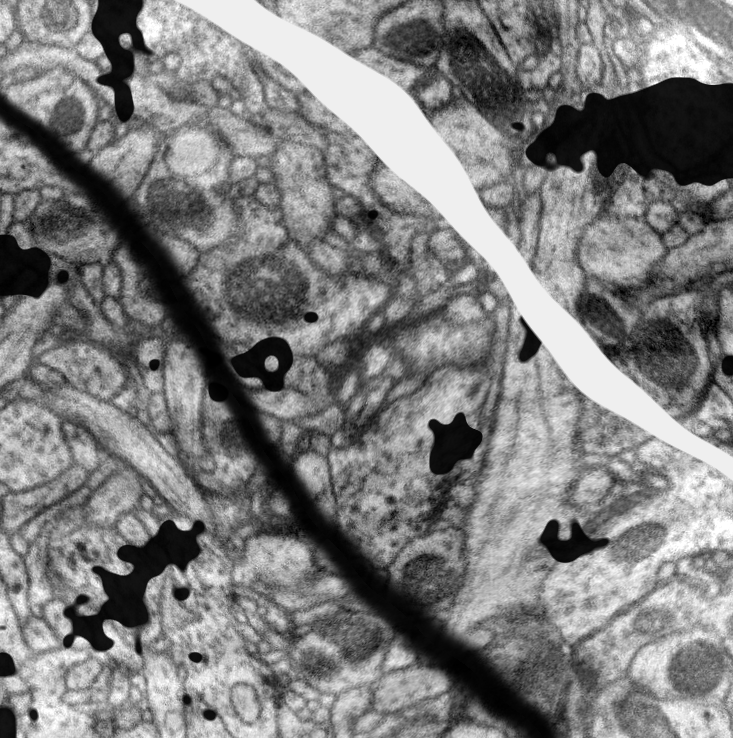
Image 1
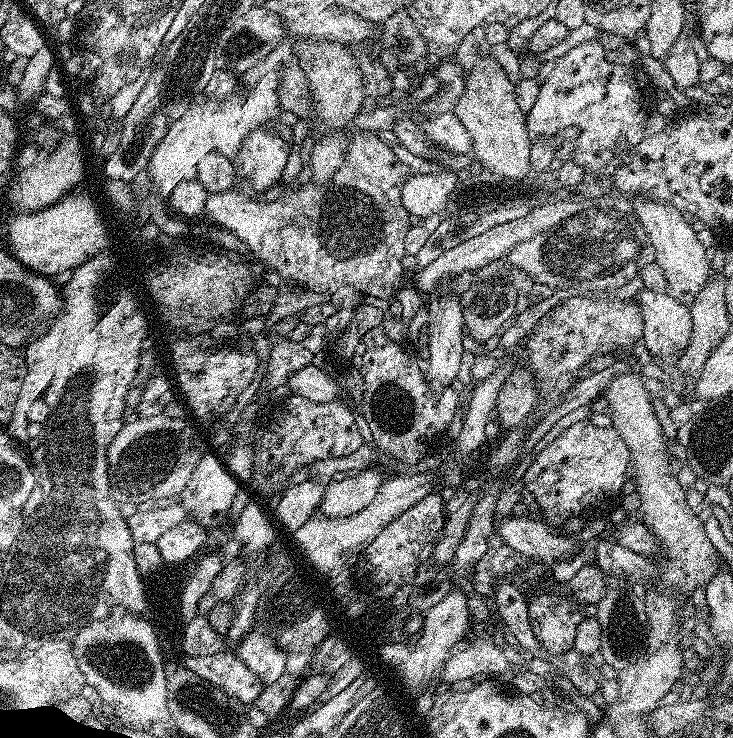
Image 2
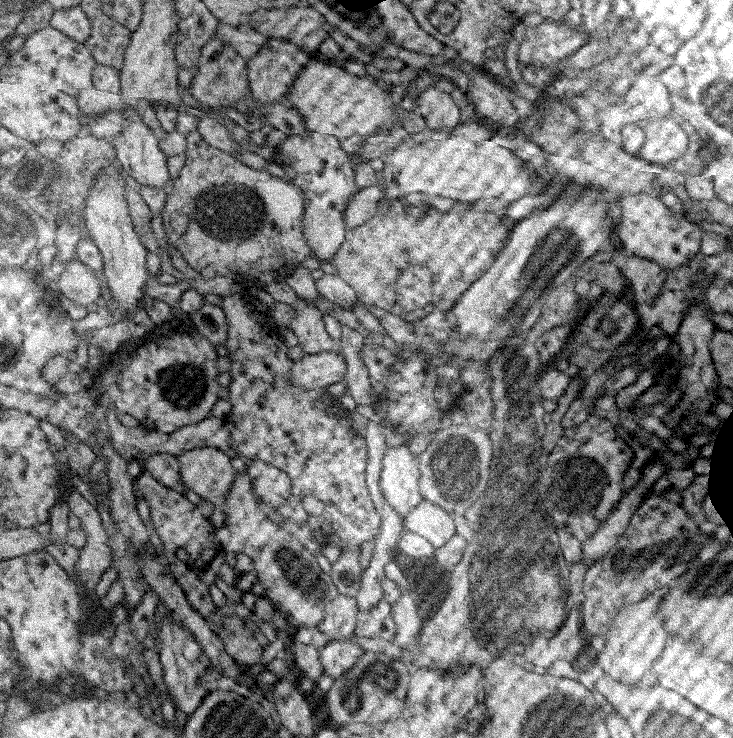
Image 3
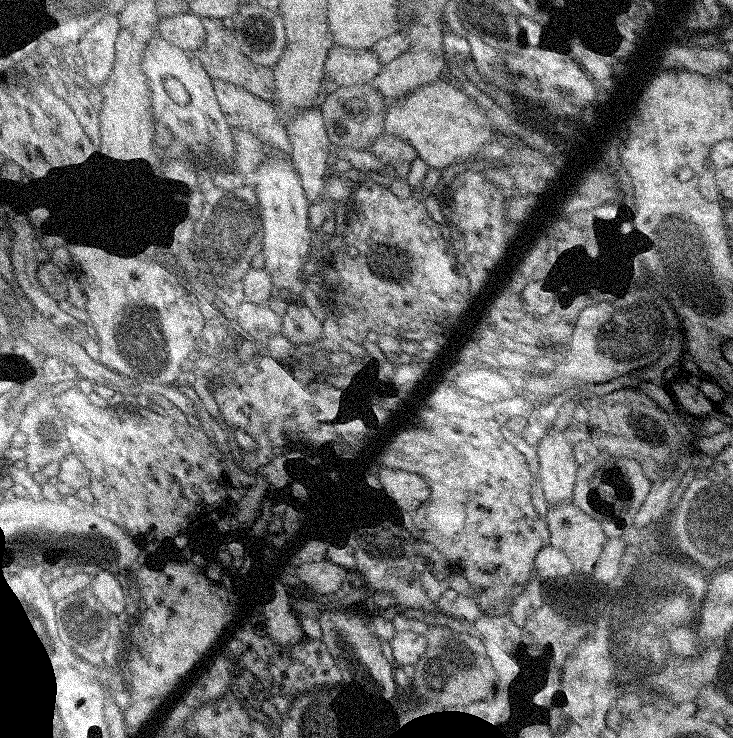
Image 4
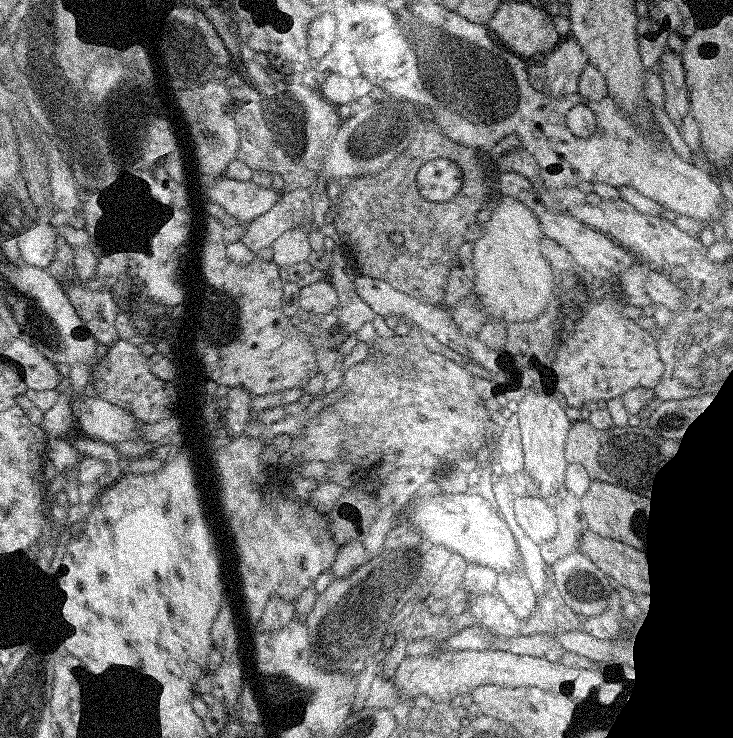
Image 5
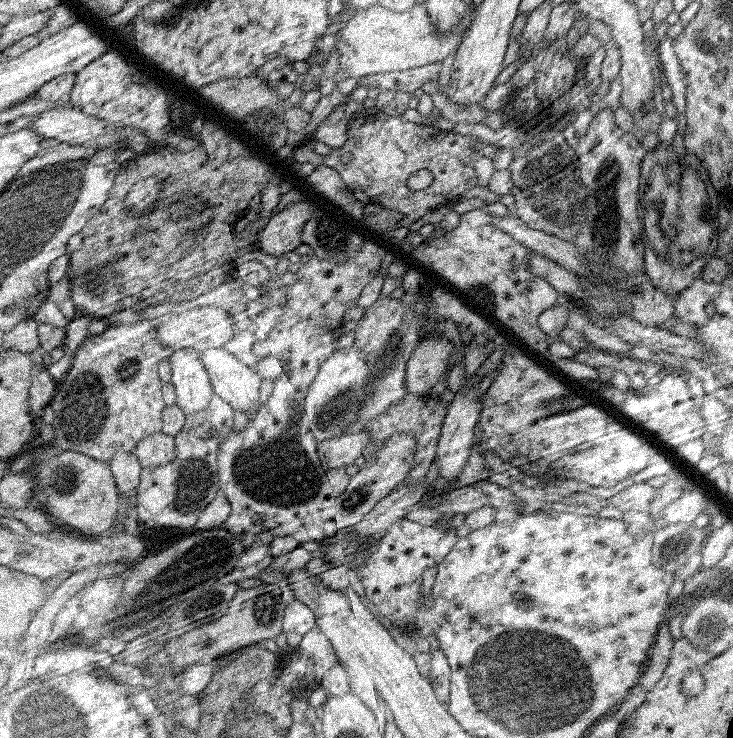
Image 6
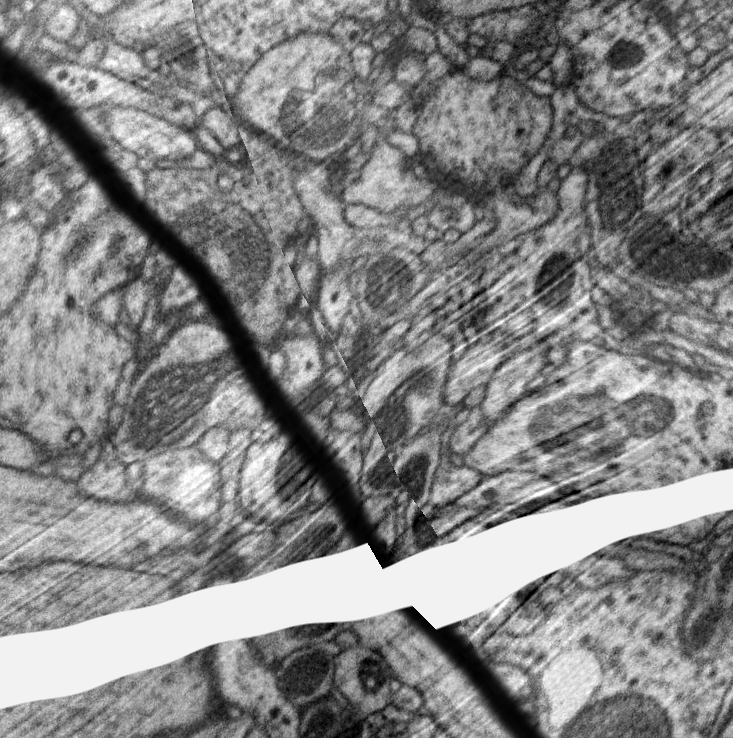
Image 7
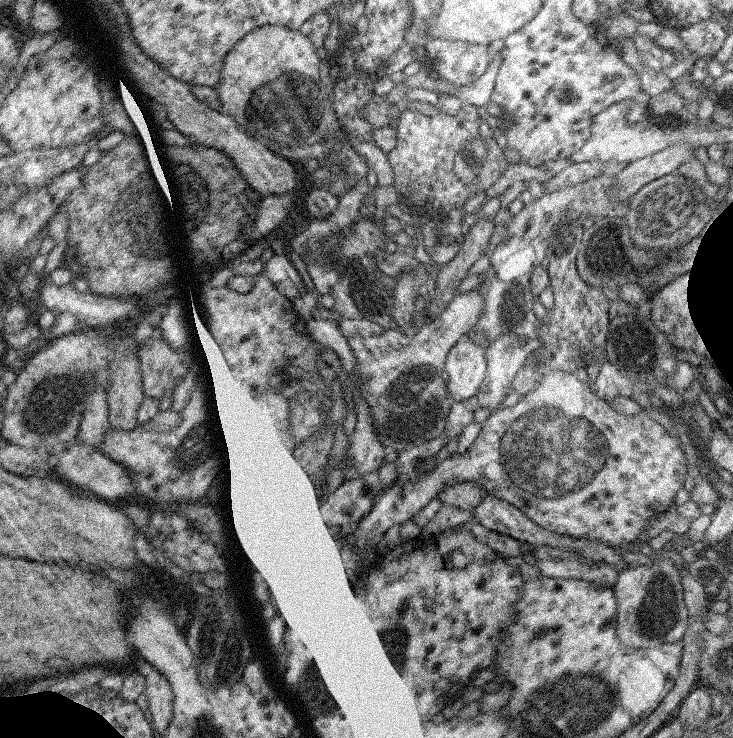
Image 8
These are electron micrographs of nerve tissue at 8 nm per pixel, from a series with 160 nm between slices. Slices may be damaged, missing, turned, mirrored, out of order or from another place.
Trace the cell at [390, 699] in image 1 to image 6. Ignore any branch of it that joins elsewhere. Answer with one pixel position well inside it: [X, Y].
[300, 620]

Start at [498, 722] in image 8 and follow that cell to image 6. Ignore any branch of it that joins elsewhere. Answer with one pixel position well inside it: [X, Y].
[350, 730]

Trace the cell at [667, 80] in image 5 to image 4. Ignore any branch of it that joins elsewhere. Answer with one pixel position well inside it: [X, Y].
[683, 56]

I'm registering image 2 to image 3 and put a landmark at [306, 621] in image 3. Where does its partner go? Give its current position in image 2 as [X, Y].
[304, 632]

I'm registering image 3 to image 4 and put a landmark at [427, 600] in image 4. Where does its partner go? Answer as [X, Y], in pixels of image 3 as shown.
[334, 614]

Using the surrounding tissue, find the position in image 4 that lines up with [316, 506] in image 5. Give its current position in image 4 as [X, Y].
[297, 312]

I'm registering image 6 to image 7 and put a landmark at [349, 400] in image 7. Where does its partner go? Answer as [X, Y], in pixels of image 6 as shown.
[290, 324]

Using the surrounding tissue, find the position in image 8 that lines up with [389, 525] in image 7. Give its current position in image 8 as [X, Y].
[362, 484]

